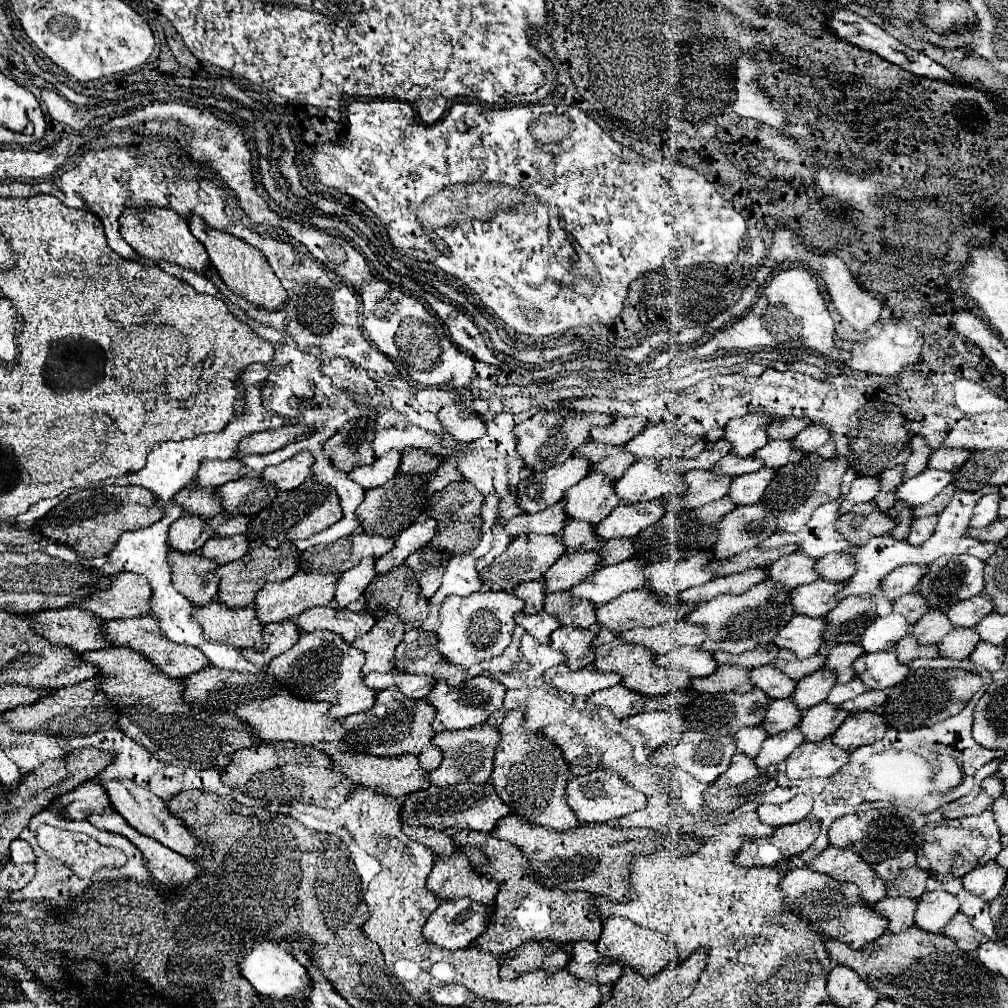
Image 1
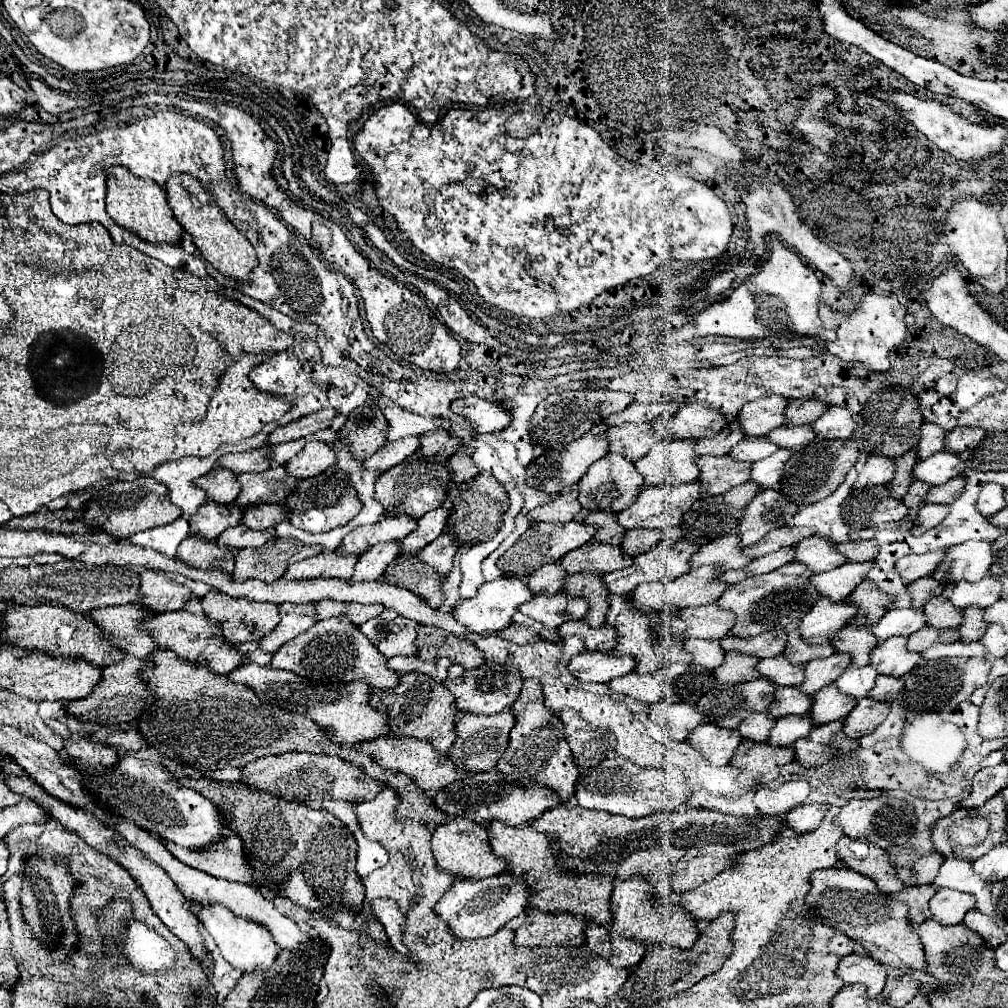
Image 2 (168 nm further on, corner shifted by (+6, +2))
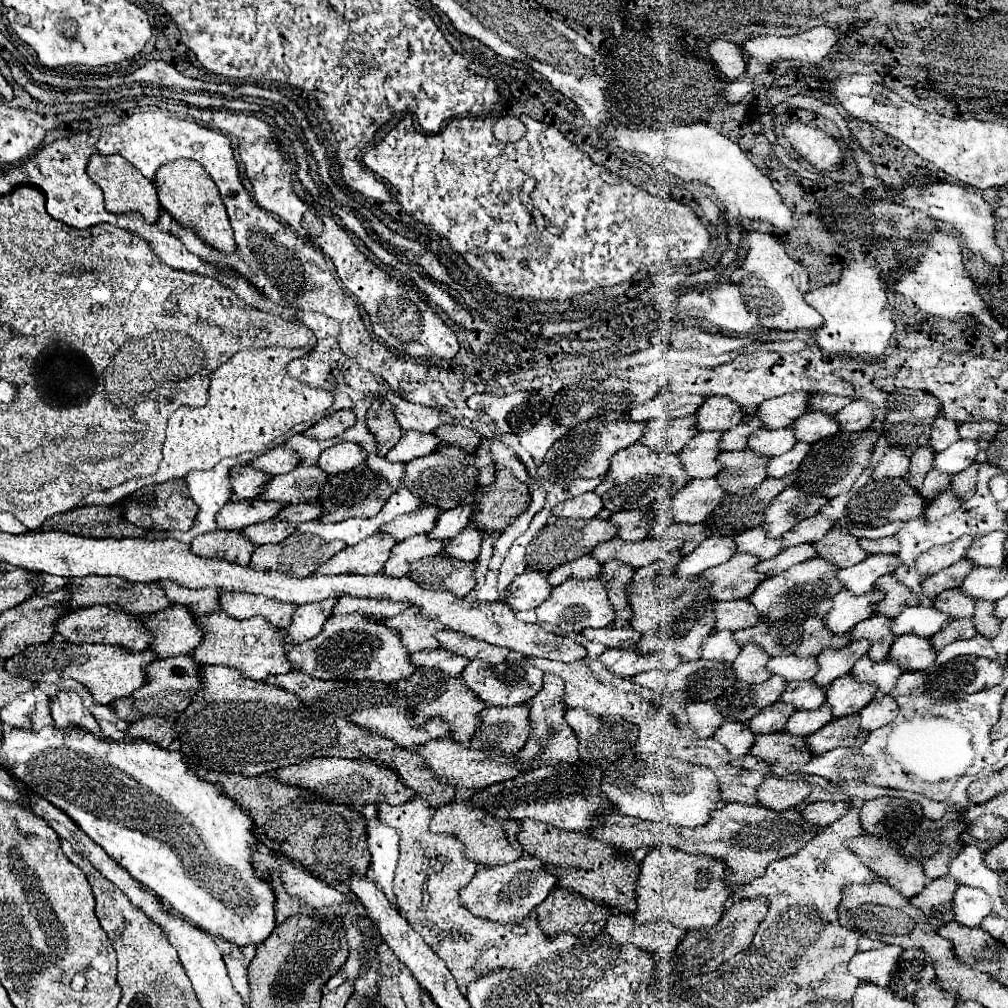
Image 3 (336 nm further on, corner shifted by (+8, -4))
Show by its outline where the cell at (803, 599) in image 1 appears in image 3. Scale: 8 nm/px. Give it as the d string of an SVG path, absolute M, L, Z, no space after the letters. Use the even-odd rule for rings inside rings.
M874 554L874 556L868 556L866 560L862 560L860 564L838 570L836 576L844 584L844 590L852 592L854 596L860 596L860 594L872 590L876 578L894 572L894 568L898 564L900 564L898 556Z

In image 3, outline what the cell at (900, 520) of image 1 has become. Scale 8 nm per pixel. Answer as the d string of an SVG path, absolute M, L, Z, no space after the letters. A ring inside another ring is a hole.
M930 470L930 472L926 474L926 478L924 478L924 484L922 484L920 490L918 490L920 496L924 498L924 502L928 504L928 502L938 494L938 490L940 490L940 492L948 490L950 478L952 478L952 476L948 476L948 474L942 474L942 472Z

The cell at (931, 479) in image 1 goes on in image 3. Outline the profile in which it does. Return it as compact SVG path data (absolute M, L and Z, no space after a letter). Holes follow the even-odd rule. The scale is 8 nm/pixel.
M958 440L950 448L946 448L944 452L934 456L932 470L946 472L946 474L958 474L974 462L978 448L980 448L980 444L974 440Z

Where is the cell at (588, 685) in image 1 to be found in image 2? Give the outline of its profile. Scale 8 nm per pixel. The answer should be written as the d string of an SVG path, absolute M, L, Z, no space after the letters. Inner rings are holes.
M582 652L568 666L584 682L610 682L636 668L632 656L614 656L612 652Z

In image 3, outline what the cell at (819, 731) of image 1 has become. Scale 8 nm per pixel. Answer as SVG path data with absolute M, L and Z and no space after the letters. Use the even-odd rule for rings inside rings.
M842 676L826 688L826 706L832 710L834 718L856 714L864 708L876 694L876 686L858 684L852 676Z

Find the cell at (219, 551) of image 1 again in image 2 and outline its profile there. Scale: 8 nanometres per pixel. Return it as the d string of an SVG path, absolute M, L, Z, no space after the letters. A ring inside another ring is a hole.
M240 524L240 526L234 526L234 528L224 530L218 536L218 542L228 544L228 546L234 546L234 548L240 550L240 548L258 548L258 546L266 544L272 536L274 536L274 528L252 530L252 528L244 526L244 524Z

